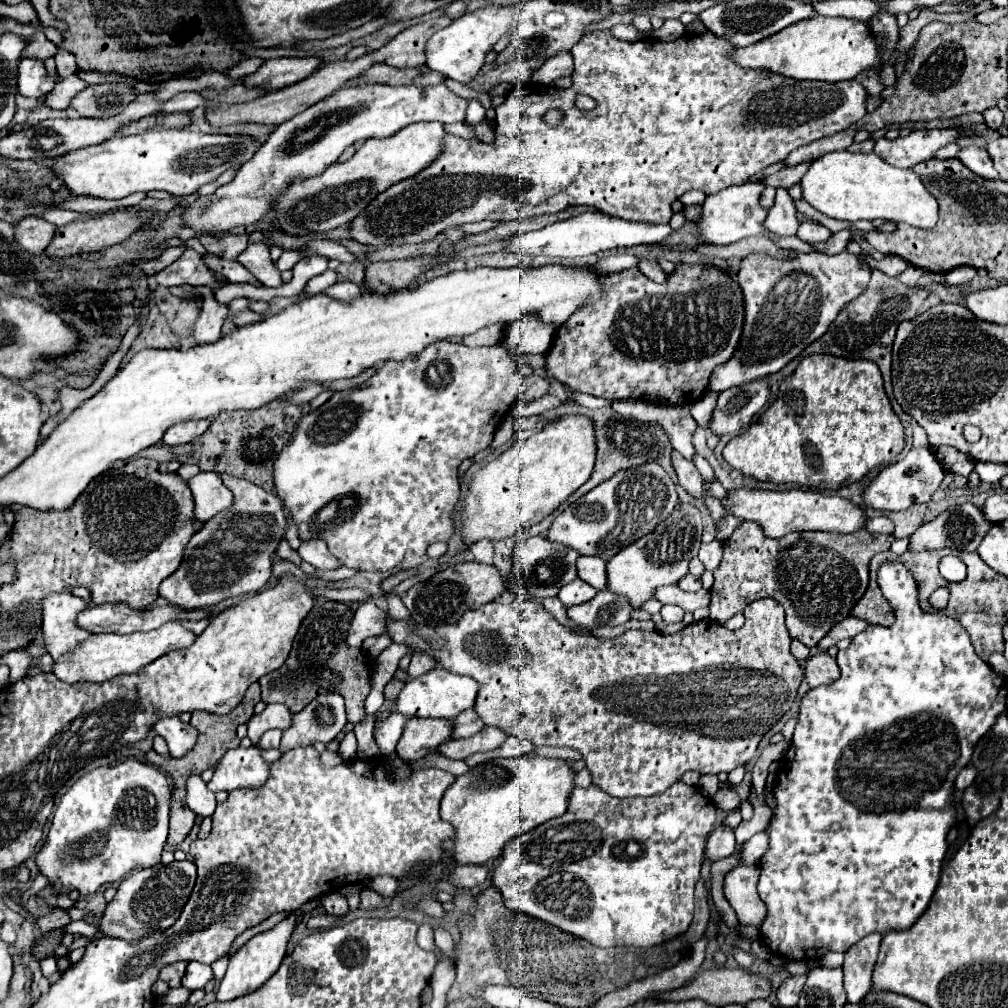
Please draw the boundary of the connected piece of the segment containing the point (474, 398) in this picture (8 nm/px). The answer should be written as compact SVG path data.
M440 340L424 348L420 354L412 354L406 360L400 362L384 362L384 366L362 386L346 390L346 392L334 392L332 398L322 404L320 408L304 414L300 422L296 424L296 430L292 434L292 440L284 446L280 456L274 462L274 492L282 500L284 508L290 512L296 528L298 538L302 542L306 540L324 540L330 548L330 552L344 562L348 568L364 570L392 570L396 568L406 552L414 554L426 554L426 548L434 542L448 542L454 534L454 510L456 502L460 498L460 486L458 486L458 466L466 460L476 456L480 450L488 448L492 442L492 436L502 422L502 416L506 416L518 402L532 402L546 394L548 390L548 378L530 374L530 376L518 376L516 374L516 362L512 356L508 356L508 348L502 344L496 346L482 346L482 348L468 348L464 344Z

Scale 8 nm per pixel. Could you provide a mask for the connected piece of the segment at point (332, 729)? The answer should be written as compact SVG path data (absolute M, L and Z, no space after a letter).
M336 692L322 694L292 716L290 728L284 730L280 752L288 752L298 746L310 746L314 742L330 742L346 726L344 698Z

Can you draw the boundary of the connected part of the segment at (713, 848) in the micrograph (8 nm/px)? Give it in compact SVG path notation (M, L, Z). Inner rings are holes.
M720 824L708 836L708 842L706 842L706 848L704 848L704 860L716 862L716 860L728 858L730 854L734 854L734 850L736 850L734 832L728 826Z

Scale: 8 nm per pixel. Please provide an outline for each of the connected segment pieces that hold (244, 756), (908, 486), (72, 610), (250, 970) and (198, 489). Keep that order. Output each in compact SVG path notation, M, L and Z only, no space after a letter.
M258 746L234 748L224 754L218 770L208 782L210 792L232 792L238 788L258 788L268 778L268 762L260 756Z
M926 444L924 448L918 448L918 450L910 450L904 460L898 460L898 462L886 466L884 470L880 470L880 474L876 478L872 478L872 482L866 486L866 490L862 494L860 506L864 510L872 508L872 510L880 510L880 512L896 512L896 510L906 510L912 504L926 504L932 498L934 490L940 486L944 474L946 474L946 470L934 456L930 444Z
M52 594L44 602L44 646L54 660L90 636L88 631L76 626L76 616L84 608L84 600L74 594Z
M290 916L286 920L282 920L280 924L276 924L272 930L266 930L266 932L260 932L256 936L252 936L232 958L230 958L230 964L228 964L228 970L226 970L226 976L224 980L220 982L220 988L216 992L218 1000L234 1000L238 996L244 996L244 994L250 994L254 990L258 990L280 966L282 958L286 956L286 946L290 942L290 936L292 936L292 930L296 928L296 916Z
M200 472L188 484L195 502L194 520L198 522L206 522L232 504L232 492L224 486L218 474Z

